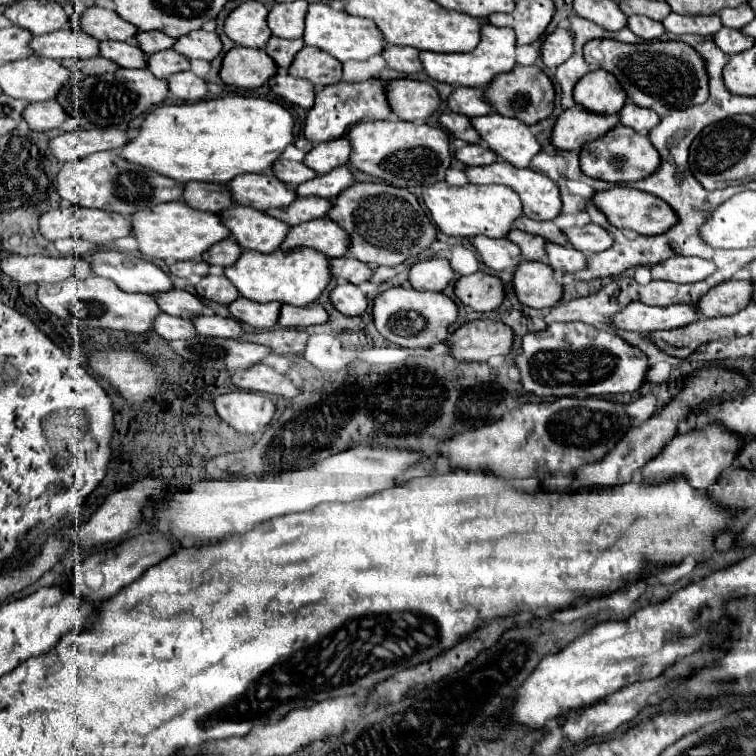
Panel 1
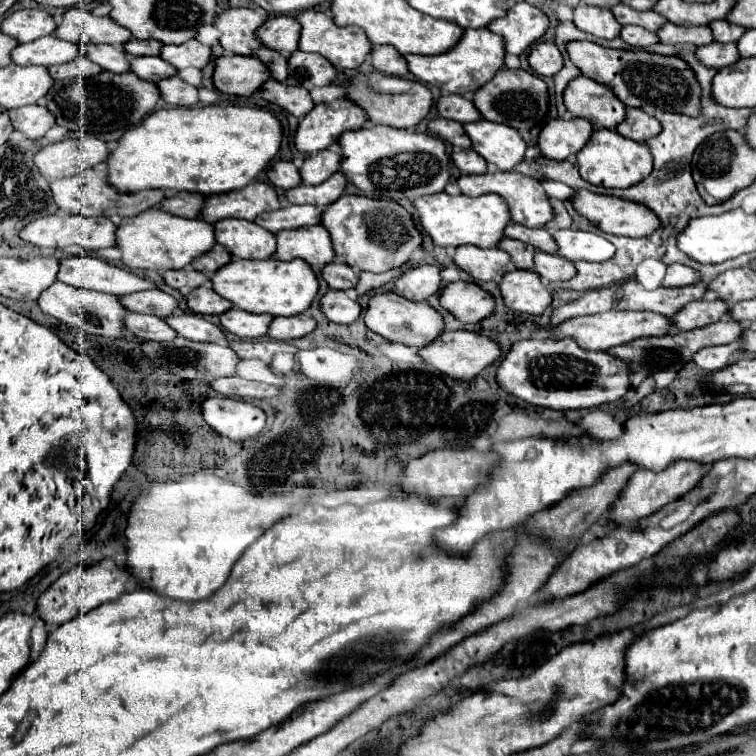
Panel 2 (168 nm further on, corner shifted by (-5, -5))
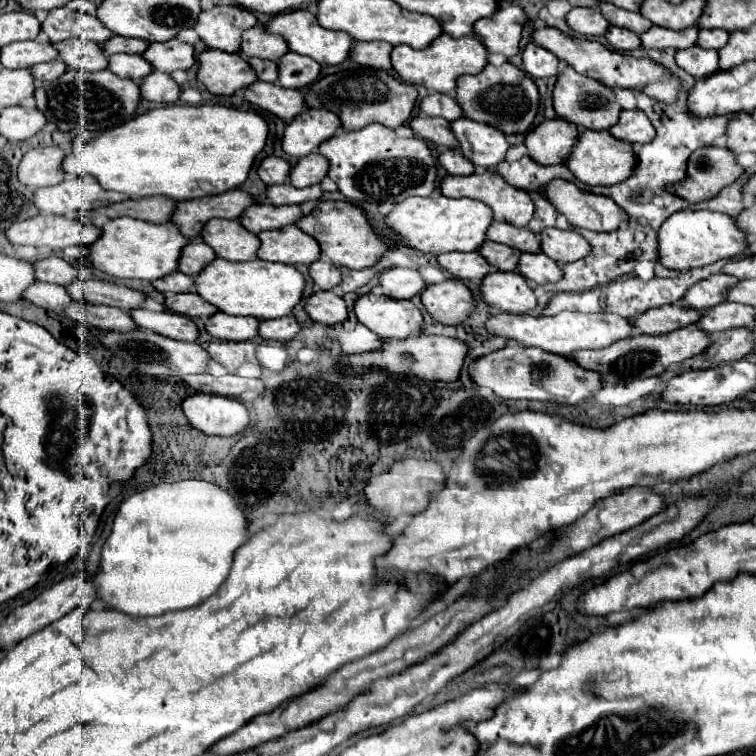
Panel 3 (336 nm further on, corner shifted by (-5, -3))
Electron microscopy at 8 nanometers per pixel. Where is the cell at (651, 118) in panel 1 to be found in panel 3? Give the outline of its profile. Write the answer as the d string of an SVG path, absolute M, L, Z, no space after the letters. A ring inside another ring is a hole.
M630 109L620 113L620 121L610 129L616 139L628 143L648 143L656 137L656 129L640 109Z

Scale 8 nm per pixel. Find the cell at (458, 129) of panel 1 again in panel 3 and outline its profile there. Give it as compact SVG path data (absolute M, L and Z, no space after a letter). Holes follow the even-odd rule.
M418 115L410 121L412 131L422 137L424 141L430 141L438 147L458 147L458 141L450 129L450 121L442 117L428 117L428 115Z

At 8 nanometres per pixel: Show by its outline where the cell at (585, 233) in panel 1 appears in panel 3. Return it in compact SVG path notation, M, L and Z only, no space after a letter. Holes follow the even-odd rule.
M544 229L540 233L540 243L542 253L552 257L560 265L584 259L592 251L592 245L578 231L572 229Z

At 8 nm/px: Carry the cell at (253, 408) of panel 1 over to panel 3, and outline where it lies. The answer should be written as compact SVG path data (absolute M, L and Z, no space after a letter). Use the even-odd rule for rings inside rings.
M196 393L184 399L182 411L188 421L206 435L234 437L244 433L250 425L250 413L246 405L222 395Z

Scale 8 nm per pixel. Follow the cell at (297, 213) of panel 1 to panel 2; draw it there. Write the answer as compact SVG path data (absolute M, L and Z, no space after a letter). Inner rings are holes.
M284 205L276 211L258 215L254 223L270 233L278 233L284 229L298 229L304 225L320 223L320 209L312 205Z

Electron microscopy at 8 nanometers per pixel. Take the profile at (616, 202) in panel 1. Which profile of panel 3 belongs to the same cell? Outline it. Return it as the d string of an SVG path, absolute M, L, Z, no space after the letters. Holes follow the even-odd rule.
M554 179L546 185L546 199L562 213L570 225L590 231L616 231L628 221L628 213L620 209L610 197L588 193L576 183Z

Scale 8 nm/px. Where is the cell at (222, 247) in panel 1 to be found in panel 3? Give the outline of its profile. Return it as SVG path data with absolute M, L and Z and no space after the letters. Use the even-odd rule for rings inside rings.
M192 241L188 247L182 249L178 271L196 277L200 273L200 269L204 269L214 259L216 259L216 253L210 245L206 245L204 241Z

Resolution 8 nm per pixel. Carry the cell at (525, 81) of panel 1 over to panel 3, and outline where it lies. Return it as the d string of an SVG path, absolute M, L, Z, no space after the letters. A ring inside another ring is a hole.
M504 63L500 67L486 65L484 73L478 73L476 77L460 77L460 85L456 89L456 101L460 101L460 107L464 109L466 117L472 117L474 121L480 123L496 125L508 135L526 133L534 123L534 117L540 107L540 95L536 83L512 63Z

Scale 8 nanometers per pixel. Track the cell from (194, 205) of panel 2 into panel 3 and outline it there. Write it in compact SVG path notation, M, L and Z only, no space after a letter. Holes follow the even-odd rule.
M142 197L142 199L128 199L124 203L116 203L110 207L100 209L100 213L108 215L110 219L114 217L136 217L136 219L144 219L144 221L152 221L152 223L164 223L168 219L172 219L176 209L176 201L170 197Z

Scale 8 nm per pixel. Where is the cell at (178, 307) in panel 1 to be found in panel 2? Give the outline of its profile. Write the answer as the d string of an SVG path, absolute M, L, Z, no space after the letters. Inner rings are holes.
M148 289L148 291L138 291L132 295L122 295L118 297L120 305L128 311L134 313L148 313L156 317L168 317L176 309L176 299L166 295L160 289Z

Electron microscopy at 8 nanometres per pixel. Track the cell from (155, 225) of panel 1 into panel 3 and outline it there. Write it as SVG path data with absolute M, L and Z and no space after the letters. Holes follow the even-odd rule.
M118 217L110 219L102 227L102 237L88 247L90 255L86 259L92 263L94 269L116 279L154 281L178 269L180 251L188 245L188 241L192 243L192 239L182 235L172 221L150 223L134 217Z

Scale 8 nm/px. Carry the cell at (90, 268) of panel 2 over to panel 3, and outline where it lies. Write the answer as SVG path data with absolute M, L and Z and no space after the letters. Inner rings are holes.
M46 257L36 261L36 279L68 287L76 279L96 279L96 277L90 271L64 261L62 257Z

